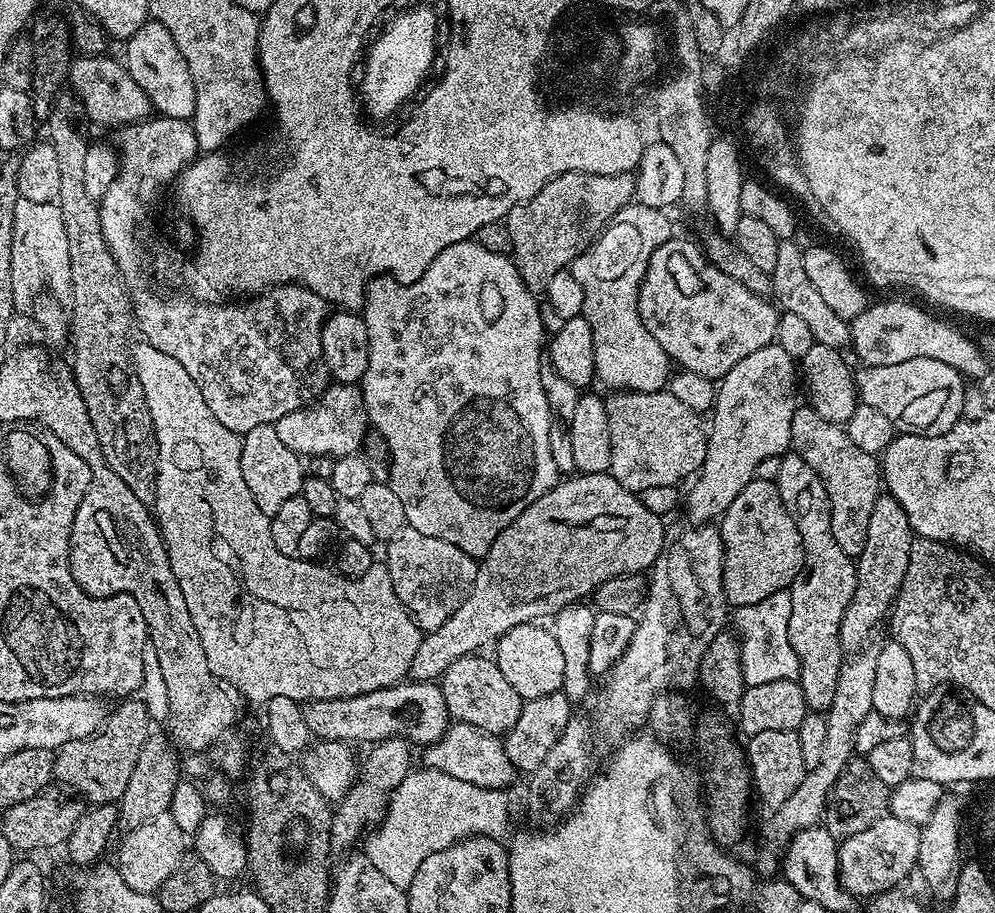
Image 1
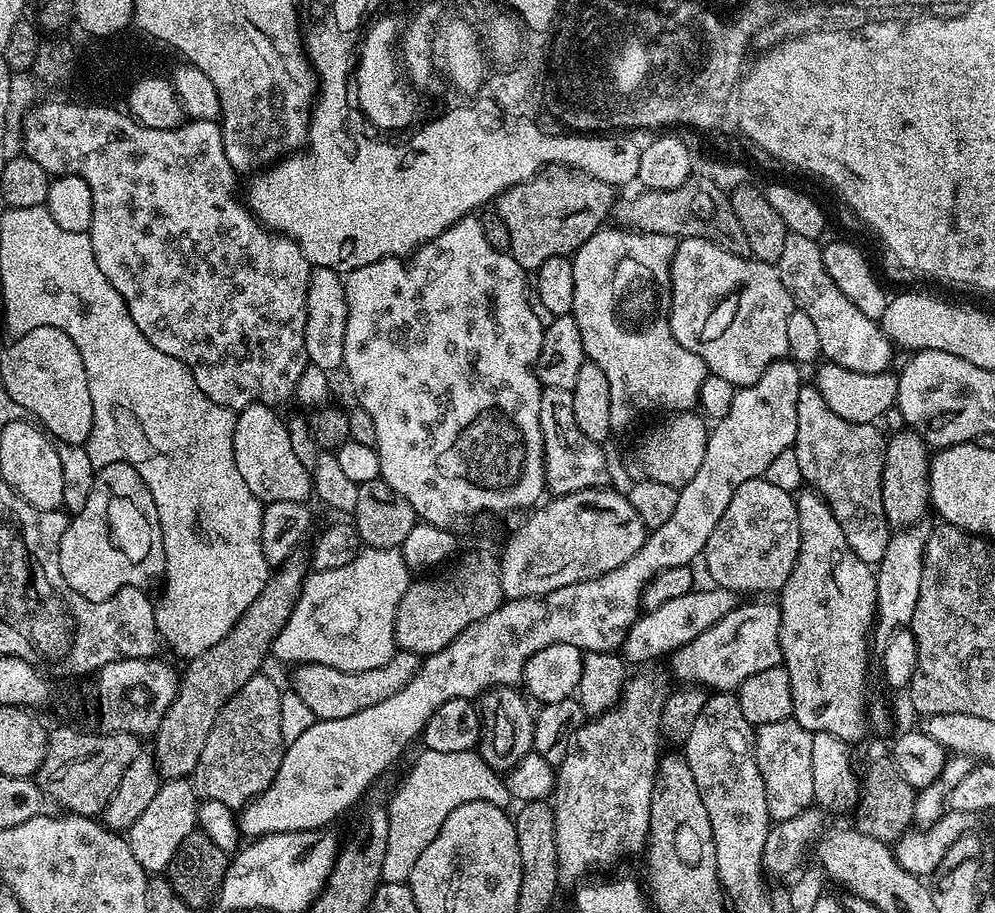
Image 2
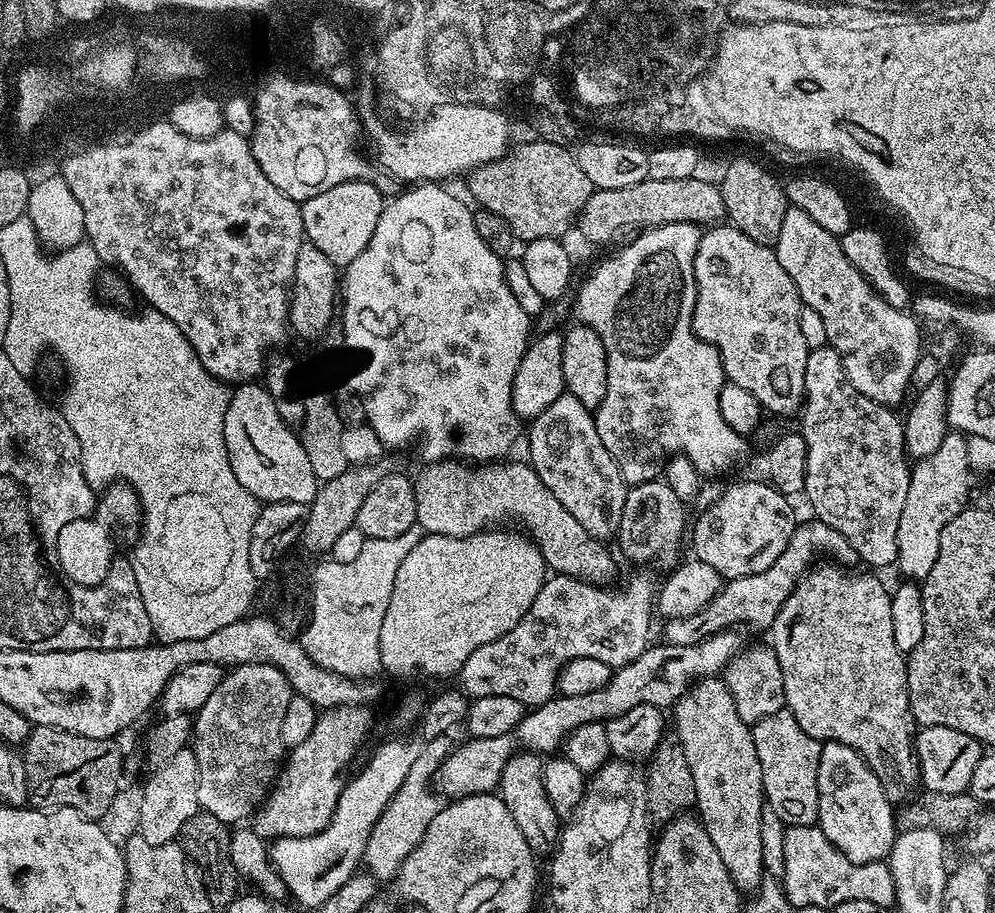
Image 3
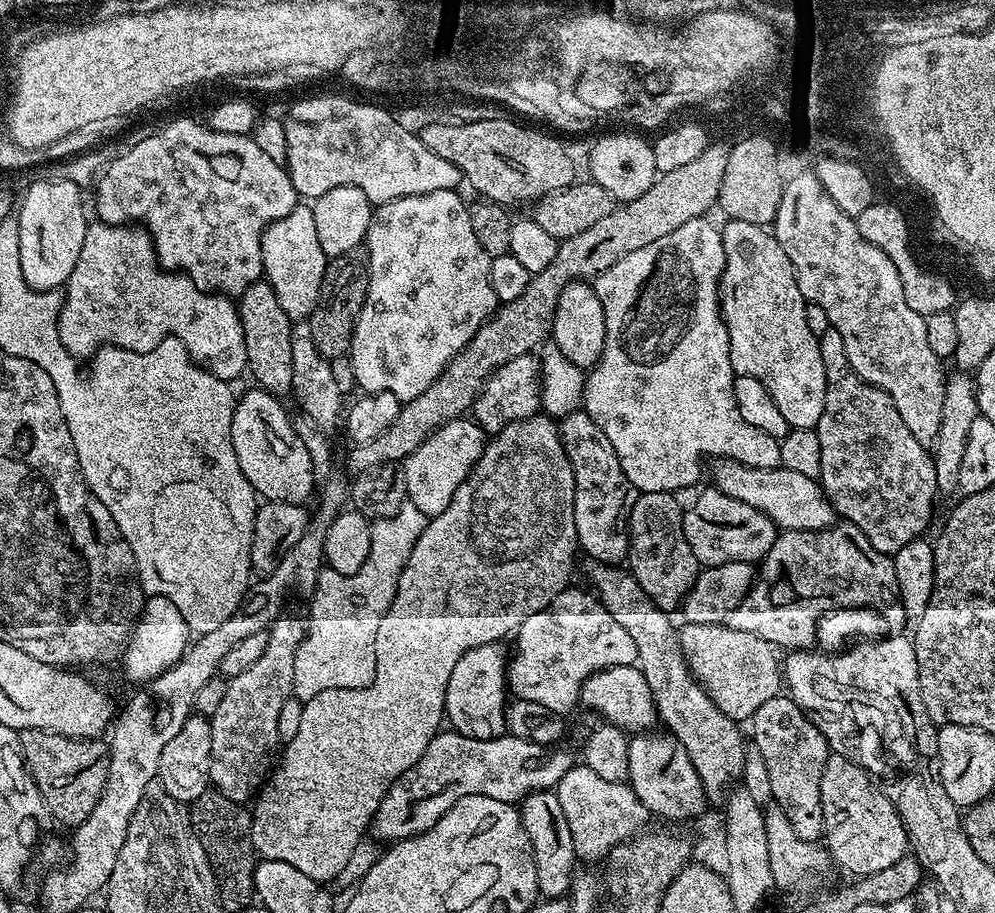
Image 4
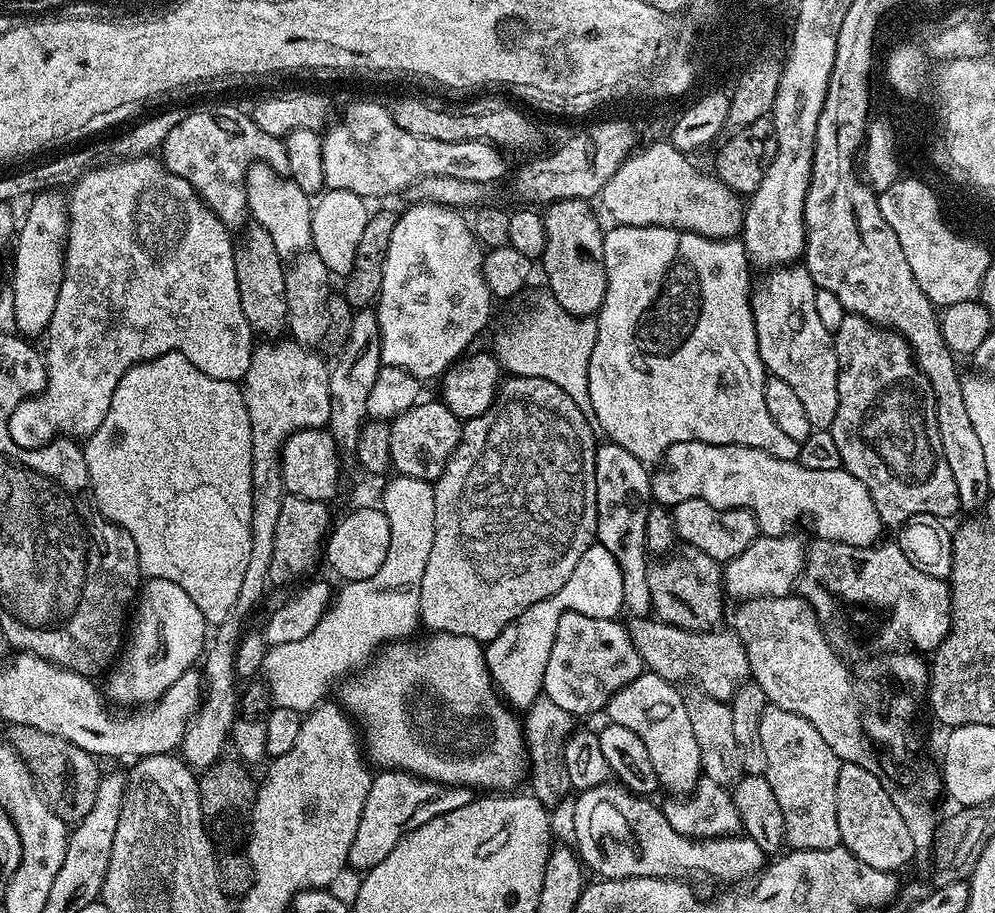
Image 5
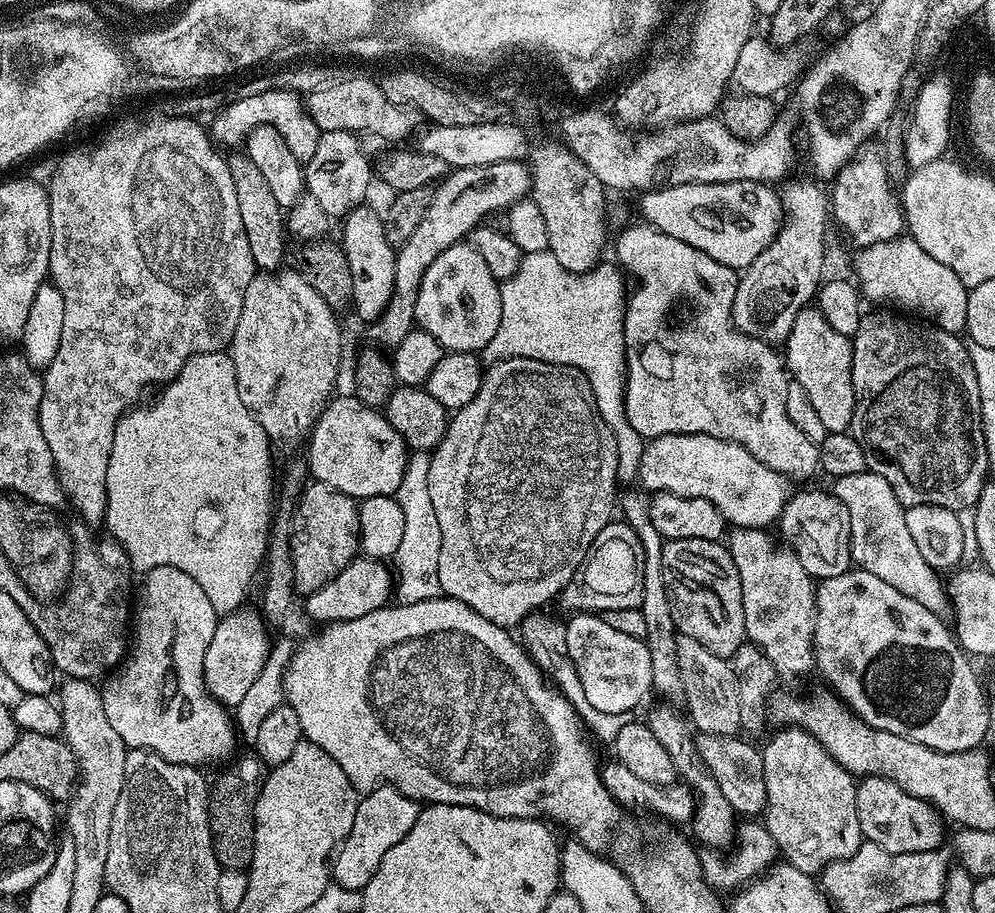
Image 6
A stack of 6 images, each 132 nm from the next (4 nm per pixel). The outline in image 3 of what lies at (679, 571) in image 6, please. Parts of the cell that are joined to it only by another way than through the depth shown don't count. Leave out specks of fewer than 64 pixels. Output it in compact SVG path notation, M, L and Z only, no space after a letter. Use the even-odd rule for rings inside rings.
M663 479L631 485L626 494L626 506L622 506L622 522L618 533L621 550L636 564L648 564L658 559L663 552L674 551L676 543L686 536L684 512L686 505Z

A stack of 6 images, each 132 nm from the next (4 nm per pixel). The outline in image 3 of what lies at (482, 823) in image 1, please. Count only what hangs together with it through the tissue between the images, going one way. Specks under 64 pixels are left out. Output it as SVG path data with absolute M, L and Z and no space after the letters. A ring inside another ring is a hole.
M442 735L428 742L428 748L422 750L414 766L410 766L410 774L406 774L406 782L402 782L398 794L394 794L386 810L382 810L382 818L374 822L374 830L370 830L362 864L377 881L391 881L395 877L402 862L406 862L410 850L414 850L414 846L422 842L422 834L426 834L426 826L430 826L430 822L434 822L434 818L440 812L442 800L434 787L434 781L437 770L454 747L453 741L450 742L448 739L447 735Z

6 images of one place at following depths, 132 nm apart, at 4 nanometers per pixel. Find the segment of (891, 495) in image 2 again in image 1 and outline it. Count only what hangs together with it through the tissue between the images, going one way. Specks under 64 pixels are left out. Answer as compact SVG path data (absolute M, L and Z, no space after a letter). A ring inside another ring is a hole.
M881 494L874 502L874 514L870 514L870 523L866 525L866 546L862 546L862 554L855 557L854 598L850 598L850 606L846 606L840 627L840 644L845 653L861 651L871 641L868 639L871 638L872 631L883 620L885 623L886 617L891 613L902 586L902 578L906 578L913 539L914 533L906 510L902 510L902 506L892 496Z

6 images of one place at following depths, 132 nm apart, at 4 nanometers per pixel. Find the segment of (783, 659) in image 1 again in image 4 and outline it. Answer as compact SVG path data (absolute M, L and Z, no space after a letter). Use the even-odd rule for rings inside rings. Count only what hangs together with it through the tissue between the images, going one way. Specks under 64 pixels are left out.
M441 730L426 754L390 786L372 819L371 835L380 842L408 840L430 830L454 802L467 796L498 798L498 802L519 805L531 792L555 789L562 774L574 766L571 754L560 747L564 746L539 744L507 734L479 740L454 730Z

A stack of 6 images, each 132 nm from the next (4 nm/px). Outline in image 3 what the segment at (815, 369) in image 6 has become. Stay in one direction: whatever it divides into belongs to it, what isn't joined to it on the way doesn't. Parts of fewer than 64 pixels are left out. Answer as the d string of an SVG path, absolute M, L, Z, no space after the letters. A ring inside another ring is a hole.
M717 223L715 226L709 227L701 235L698 242L698 250L694 254L694 278L696 279L696 301L694 302L694 314L692 315L692 329L696 331L698 338L702 338L707 344L714 346L718 350L718 354L722 358L722 366L724 367L727 383L737 384L746 390L750 390L750 394L754 394L754 398L758 398L760 407L765 413L773 412L776 416L795 417L804 403L806 358L810 349L806 346L806 338L802 338L802 329L800 329L798 323L802 307L800 295L790 278L790 274L786 274L786 270L782 270L782 262L778 262L775 251L762 246L758 242L754 242L754 238L742 234L742 230L733 228L731 223Z

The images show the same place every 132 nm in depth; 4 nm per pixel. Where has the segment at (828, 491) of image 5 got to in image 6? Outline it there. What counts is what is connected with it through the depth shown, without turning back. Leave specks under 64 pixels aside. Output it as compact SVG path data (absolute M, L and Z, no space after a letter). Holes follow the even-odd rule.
M666 434L651 437L640 459L638 480L649 493L669 492L714 502L729 525L737 528L772 526L784 513L790 495L788 477L770 470L738 442L706 434ZM865 470L858 474L835 477L834 484L834 495L848 511L848 545L852 551L853 565L865 568L870 574L878 574L882 582L890 582L890 586L906 594L906 598L922 602L926 610L937 614L944 614L944 611L947 613L950 601L945 581L940 581L941 573L932 568L926 558L922 558L918 545L906 527L905 507L898 502L894 490L890 490L890 482L886 482L882 474Z

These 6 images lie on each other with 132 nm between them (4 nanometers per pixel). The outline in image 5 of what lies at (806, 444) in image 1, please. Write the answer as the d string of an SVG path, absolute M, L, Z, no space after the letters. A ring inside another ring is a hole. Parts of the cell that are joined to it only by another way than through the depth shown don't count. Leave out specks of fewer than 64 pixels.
M846 314L834 333L838 358L838 414L830 429L838 445L845 472L858 478L870 490L874 506L885 526L905 524L914 514L934 514L943 520L961 511L958 486L950 474L950 462L940 451L940 432L936 429L936 409L930 403L930 389L917 375L916 357L904 337L885 330L862 316Z

